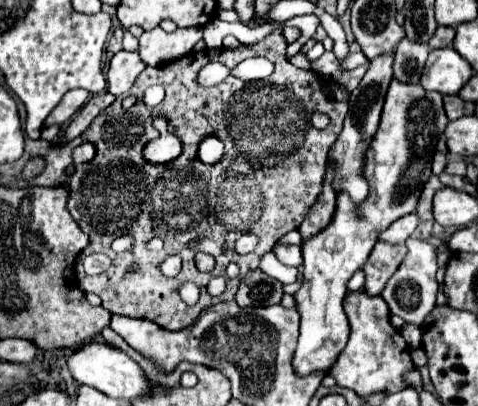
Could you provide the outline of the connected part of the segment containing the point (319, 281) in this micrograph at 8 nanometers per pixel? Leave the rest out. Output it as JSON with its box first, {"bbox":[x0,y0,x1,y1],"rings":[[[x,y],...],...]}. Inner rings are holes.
{"bbox":[294,79,448,375],"rings":[[[392,79],[382,109],[380,131],[376,131],[372,151],[368,151],[368,199],[360,207],[352,207],[352,201],[346,195],[338,195],[332,223],[302,245],[304,287],[294,295],[300,313],[300,337],[294,353],[294,369],[298,375],[308,375],[318,369],[328,371],[336,361],[336,355],[344,349],[350,333],[342,309],[342,299],[348,291],[346,283],[368,259],[376,245],[376,235],[416,209],[420,189],[430,177],[432,151],[438,137],[444,133],[446,123],[448,119],[442,109],[440,93],[428,93],[420,84]]]}

